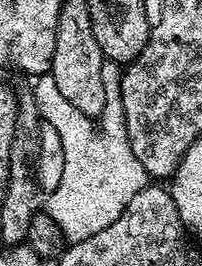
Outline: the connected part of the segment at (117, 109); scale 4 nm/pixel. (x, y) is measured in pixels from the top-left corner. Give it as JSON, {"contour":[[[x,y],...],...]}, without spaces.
{"contour":[[[103,62],[104,93],[106,105],[102,110],[102,137],[95,129],[91,116],[80,113],[72,101],[64,98],[64,93],[52,81],[38,83],[34,87],[34,107],[38,115],[47,123],[62,151],[62,176],[54,187],[54,192],[44,199],[44,211],[58,223],[65,240],[79,243],[100,229],[108,229],[120,213],[148,185],[144,165],[132,153],[126,136],[126,122],[122,119],[122,98],[120,97],[120,67],[117,63]]]}

